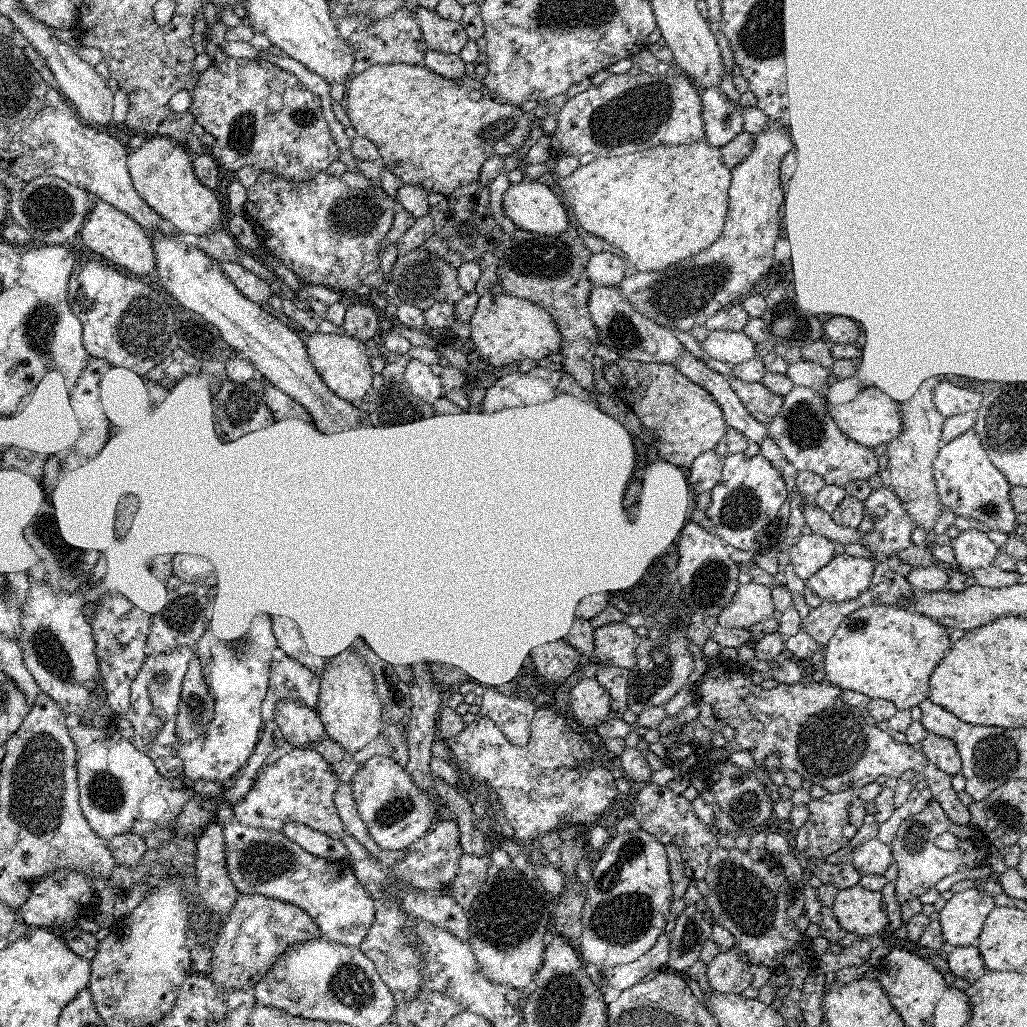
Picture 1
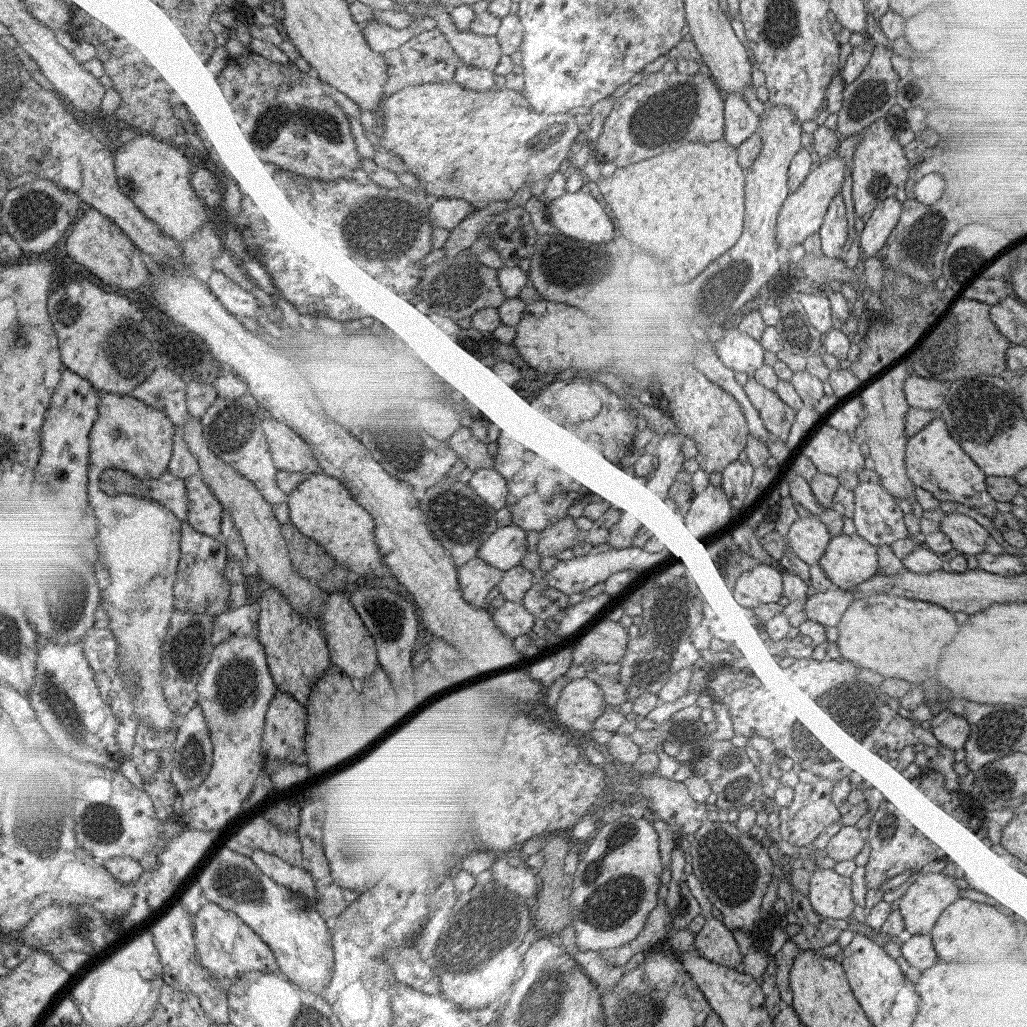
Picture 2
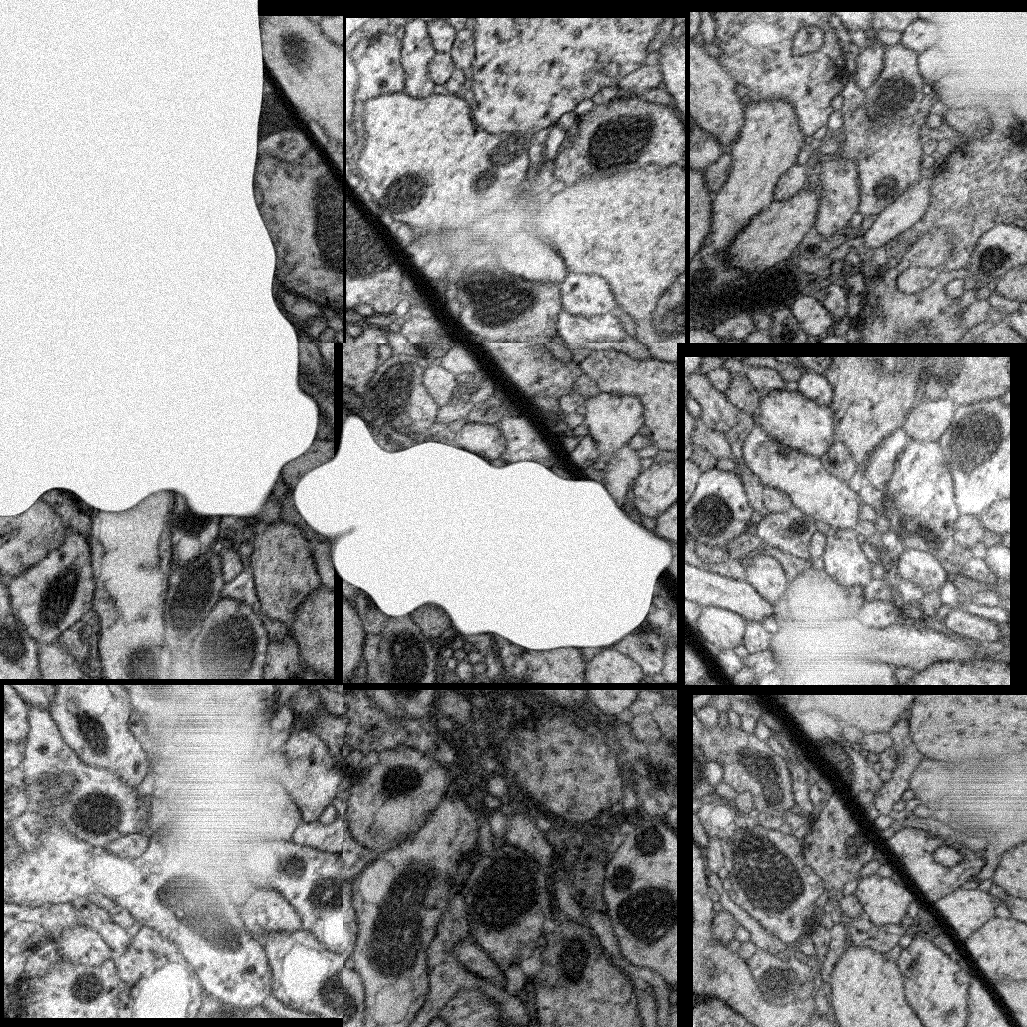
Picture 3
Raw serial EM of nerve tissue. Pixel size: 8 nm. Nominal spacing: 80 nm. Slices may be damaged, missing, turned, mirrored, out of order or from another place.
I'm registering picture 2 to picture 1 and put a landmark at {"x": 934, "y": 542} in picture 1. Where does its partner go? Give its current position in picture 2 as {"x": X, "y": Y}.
{"x": 928, "y": 531}

